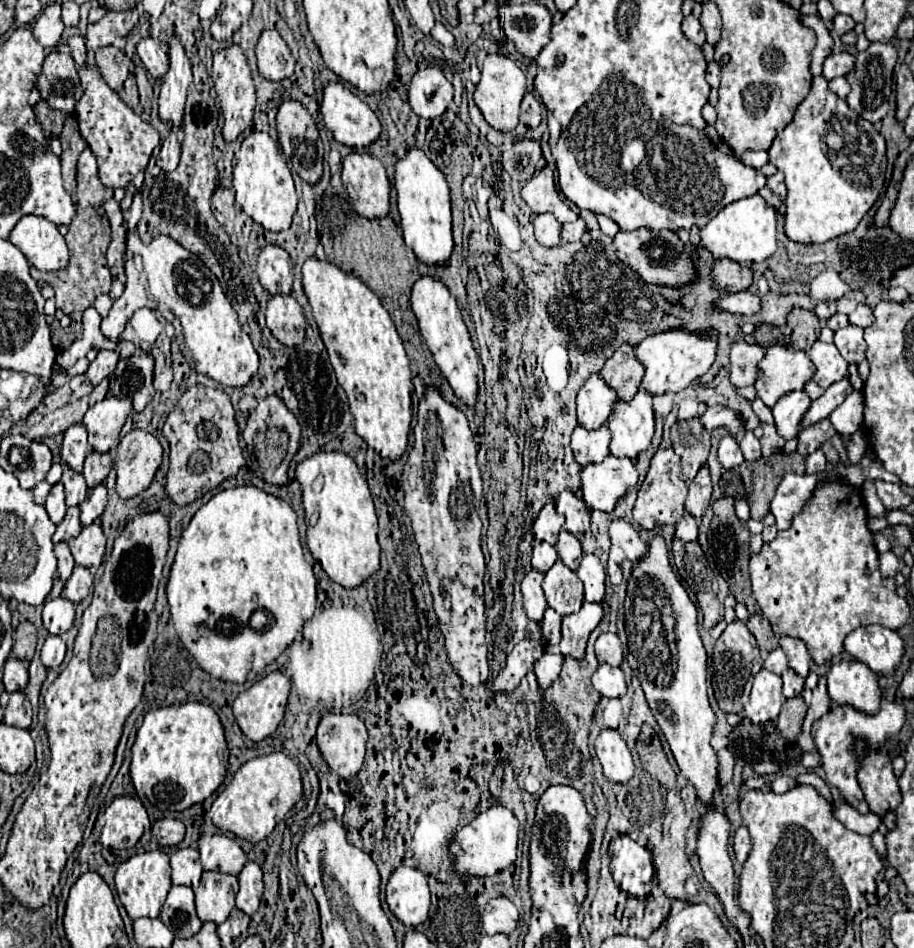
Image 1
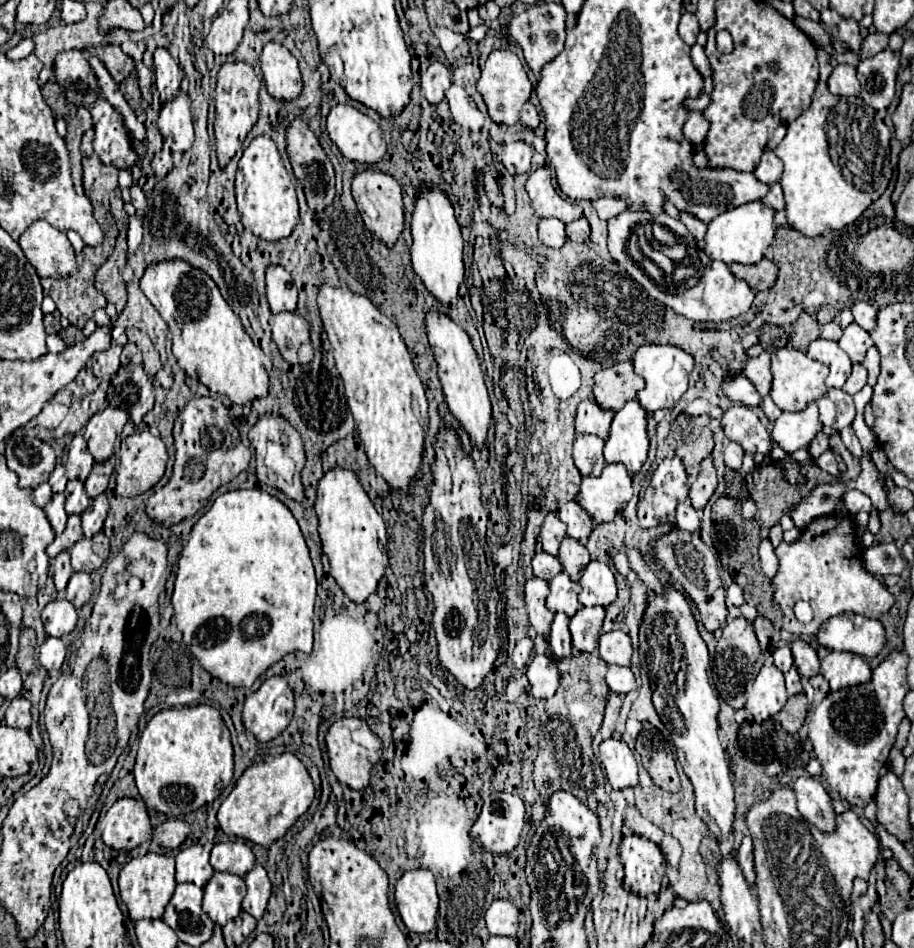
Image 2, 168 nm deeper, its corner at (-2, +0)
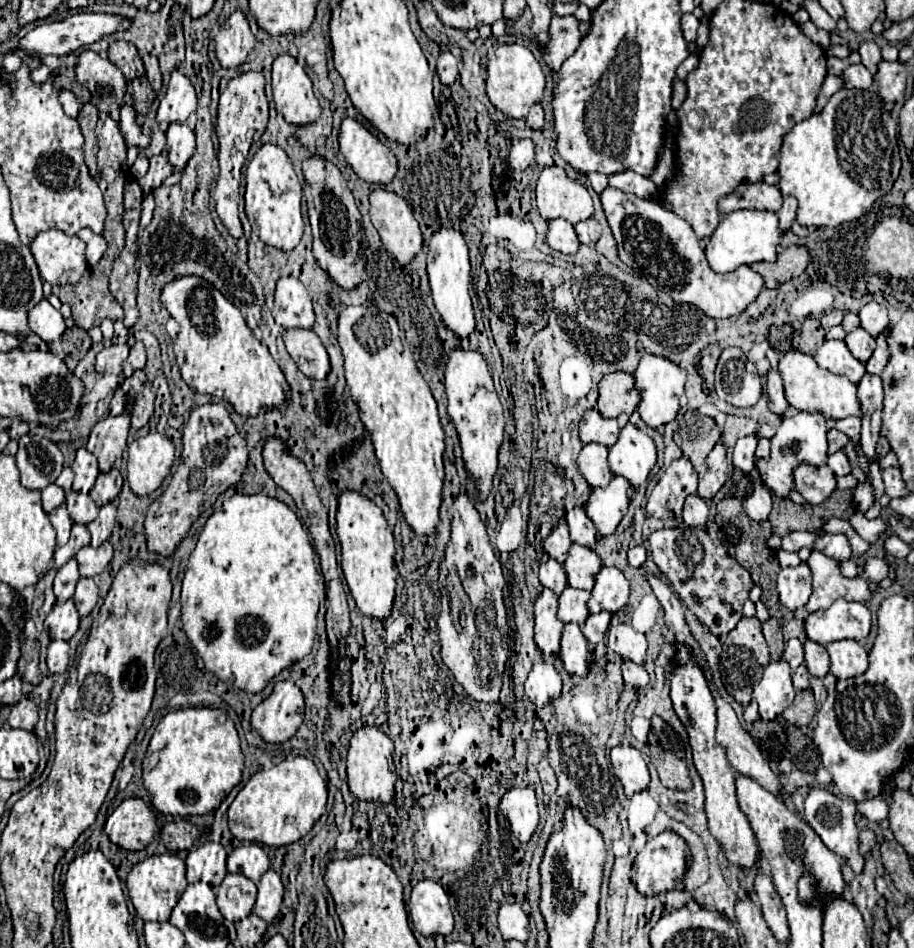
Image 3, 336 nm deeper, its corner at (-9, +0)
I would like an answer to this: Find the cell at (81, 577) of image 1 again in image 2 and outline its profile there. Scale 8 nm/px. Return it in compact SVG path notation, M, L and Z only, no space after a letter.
M74 572L66 586L66 600L72 602L76 608L86 604L92 596L92 578L86 572Z

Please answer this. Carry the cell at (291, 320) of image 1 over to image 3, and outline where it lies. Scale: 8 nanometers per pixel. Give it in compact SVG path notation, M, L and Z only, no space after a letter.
M287 330L285 346L289 356L295 360L297 368L311 380L325 380L331 366L325 346L313 330Z

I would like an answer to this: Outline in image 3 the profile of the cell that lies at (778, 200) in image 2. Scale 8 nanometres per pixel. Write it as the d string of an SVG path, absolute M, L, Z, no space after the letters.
M787 196L785 200L783 200L783 206L781 206L781 210L777 212L777 216L779 216L779 222L781 222L781 230L783 232L787 232L789 228L791 228L791 224L793 224L793 220L795 220L795 216L797 216L797 200L793 198L793 196Z

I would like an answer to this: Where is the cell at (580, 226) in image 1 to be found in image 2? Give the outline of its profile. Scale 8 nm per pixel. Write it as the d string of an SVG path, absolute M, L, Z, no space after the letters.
M582 216L580 220L566 224L566 234L574 242L584 242L590 236L590 224L588 224L588 220Z

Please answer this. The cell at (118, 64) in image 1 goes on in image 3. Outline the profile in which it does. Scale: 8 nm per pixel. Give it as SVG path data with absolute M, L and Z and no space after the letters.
M125 40L113 42L109 46L109 60L123 72L127 82L131 82L137 76L145 74L145 68L143 68L143 62L139 58L139 52L137 52L135 44L131 44L131 42L125 42Z

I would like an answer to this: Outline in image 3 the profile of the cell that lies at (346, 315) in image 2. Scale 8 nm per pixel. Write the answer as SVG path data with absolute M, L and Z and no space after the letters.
M349 306L339 316L337 340L345 356L345 378L351 398L361 410L361 422L371 434L383 476L395 490L407 524L419 536L435 534L445 476L443 428L437 402L415 366L413 352L405 344L405 332L391 314L375 306L365 310Z

